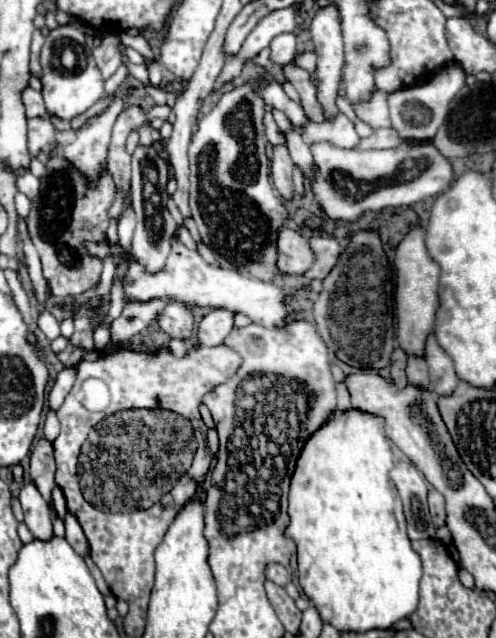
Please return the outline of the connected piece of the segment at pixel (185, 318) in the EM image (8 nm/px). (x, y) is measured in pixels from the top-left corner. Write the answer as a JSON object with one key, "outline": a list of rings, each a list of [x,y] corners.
{"outline":[[[175,301],[159,315],[159,327],[173,339],[189,339],[193,333],[193,313],[187,303]]]}

